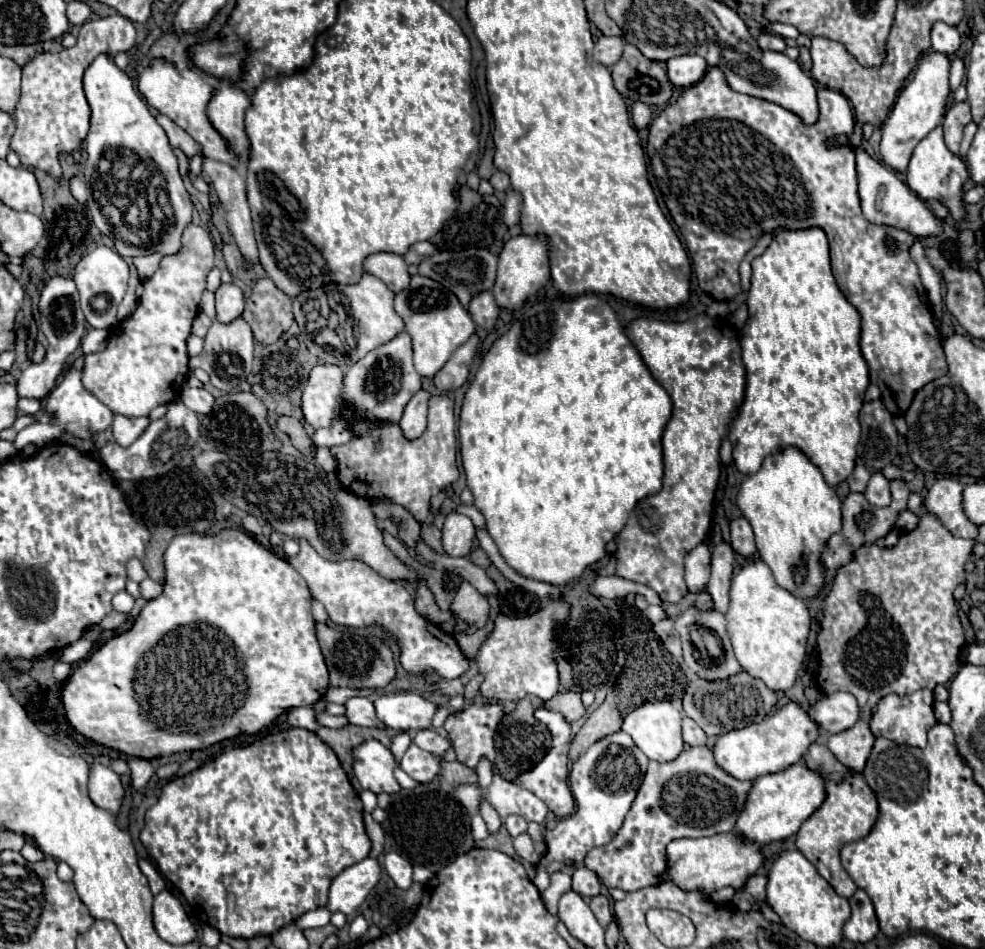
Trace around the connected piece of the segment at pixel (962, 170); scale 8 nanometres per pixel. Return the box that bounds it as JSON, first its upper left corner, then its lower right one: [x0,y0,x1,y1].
[905,125,969,221]

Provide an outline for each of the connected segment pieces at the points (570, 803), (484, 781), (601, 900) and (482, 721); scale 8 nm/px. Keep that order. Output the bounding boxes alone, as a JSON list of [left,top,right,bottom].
[[515,707,575,819],[477,763,493,789],[591,895,611,927],[445,701,505,775]]

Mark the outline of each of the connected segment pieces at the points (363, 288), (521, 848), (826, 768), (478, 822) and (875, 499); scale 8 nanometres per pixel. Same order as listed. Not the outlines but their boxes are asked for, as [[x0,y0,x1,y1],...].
[[293,275,405,367],[513,833,539,865],[797,743,879,897],[471,815,489,839],[865,471,891,507]]

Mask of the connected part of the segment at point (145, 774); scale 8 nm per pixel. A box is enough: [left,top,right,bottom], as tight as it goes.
[127,759,153,789]

